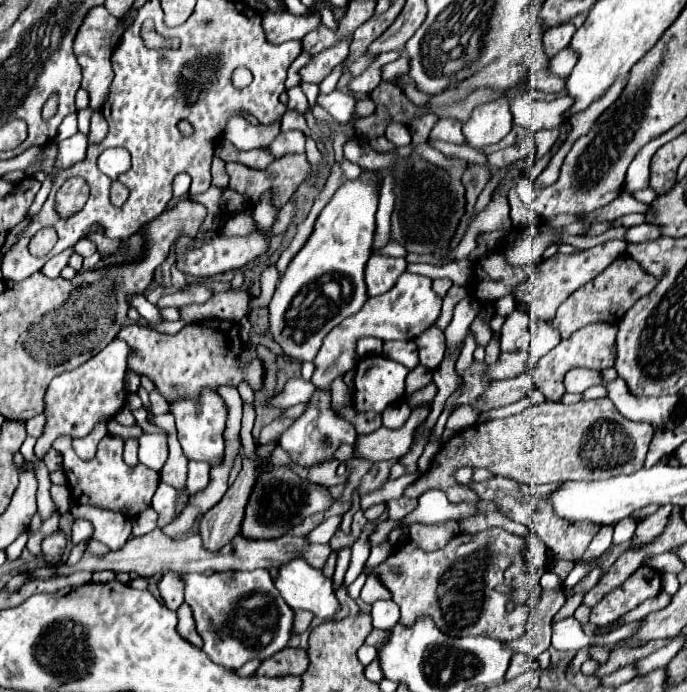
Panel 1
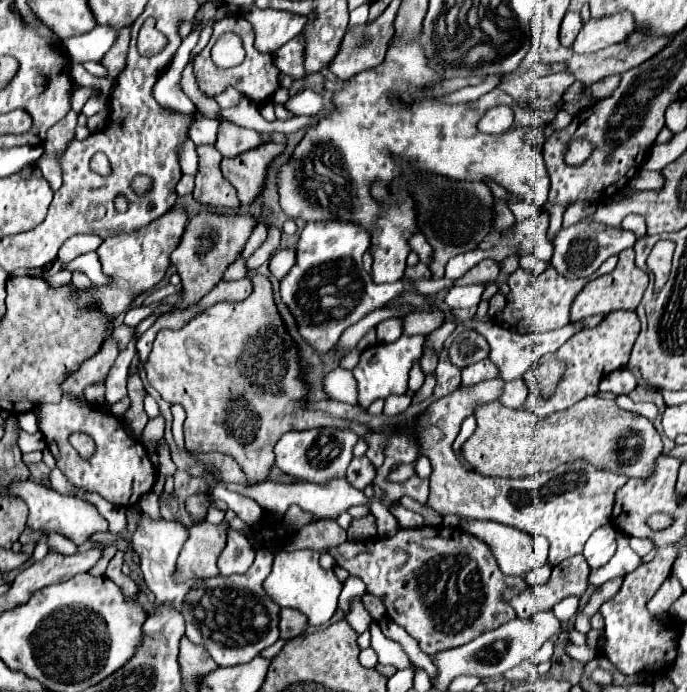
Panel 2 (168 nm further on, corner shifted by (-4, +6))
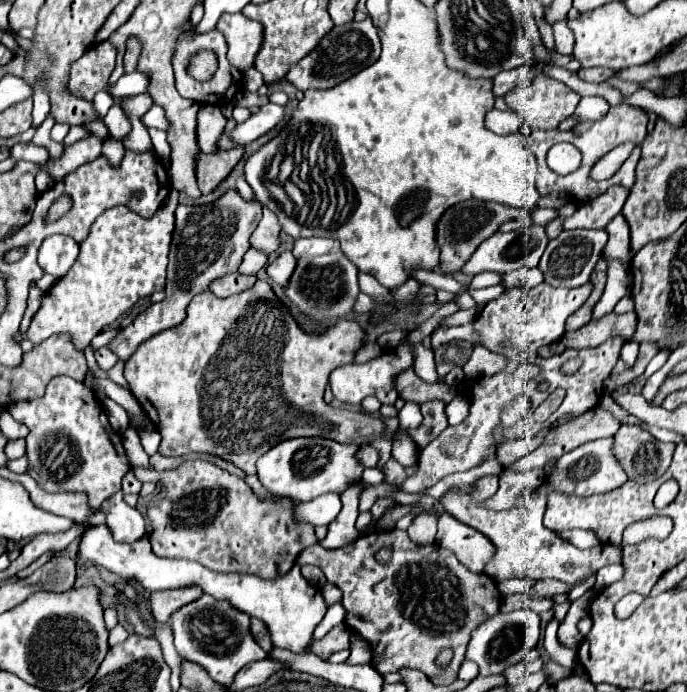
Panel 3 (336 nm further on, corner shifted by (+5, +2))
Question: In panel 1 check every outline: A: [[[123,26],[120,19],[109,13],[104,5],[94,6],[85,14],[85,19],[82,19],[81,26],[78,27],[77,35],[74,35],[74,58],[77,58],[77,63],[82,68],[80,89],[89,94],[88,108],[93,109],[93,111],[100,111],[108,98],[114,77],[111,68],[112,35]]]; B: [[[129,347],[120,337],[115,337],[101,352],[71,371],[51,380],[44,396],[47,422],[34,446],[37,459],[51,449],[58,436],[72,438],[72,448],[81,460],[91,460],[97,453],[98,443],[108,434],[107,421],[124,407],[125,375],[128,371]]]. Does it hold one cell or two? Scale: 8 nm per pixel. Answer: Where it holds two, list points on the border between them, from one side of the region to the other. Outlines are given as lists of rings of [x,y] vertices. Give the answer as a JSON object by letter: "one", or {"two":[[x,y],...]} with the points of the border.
{"A":"one","B":{"two":[[106,421],[100,420],[86,434],[72,439]]}}

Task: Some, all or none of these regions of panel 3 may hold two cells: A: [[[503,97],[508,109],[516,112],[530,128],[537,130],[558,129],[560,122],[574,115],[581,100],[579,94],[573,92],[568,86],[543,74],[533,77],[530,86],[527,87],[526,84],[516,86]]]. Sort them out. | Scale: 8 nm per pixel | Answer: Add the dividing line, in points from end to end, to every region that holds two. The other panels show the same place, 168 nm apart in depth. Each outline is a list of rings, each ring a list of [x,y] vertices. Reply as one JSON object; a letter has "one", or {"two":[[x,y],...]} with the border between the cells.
{"A":"one"}

